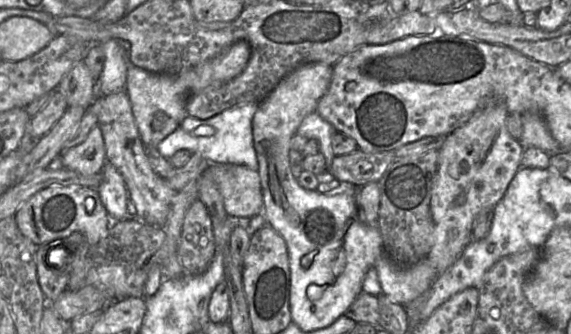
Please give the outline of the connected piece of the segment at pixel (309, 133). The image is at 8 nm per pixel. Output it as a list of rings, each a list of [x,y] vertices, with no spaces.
[[[313,112],[308,114],[300,123],[296,134],[308,140],[315,139],[319,144],[319,152],[324,156],[326,170],[331,164],[335,155],[332,151],[331,138],[335,133],[333,126],[325,121],[319,114]]]

